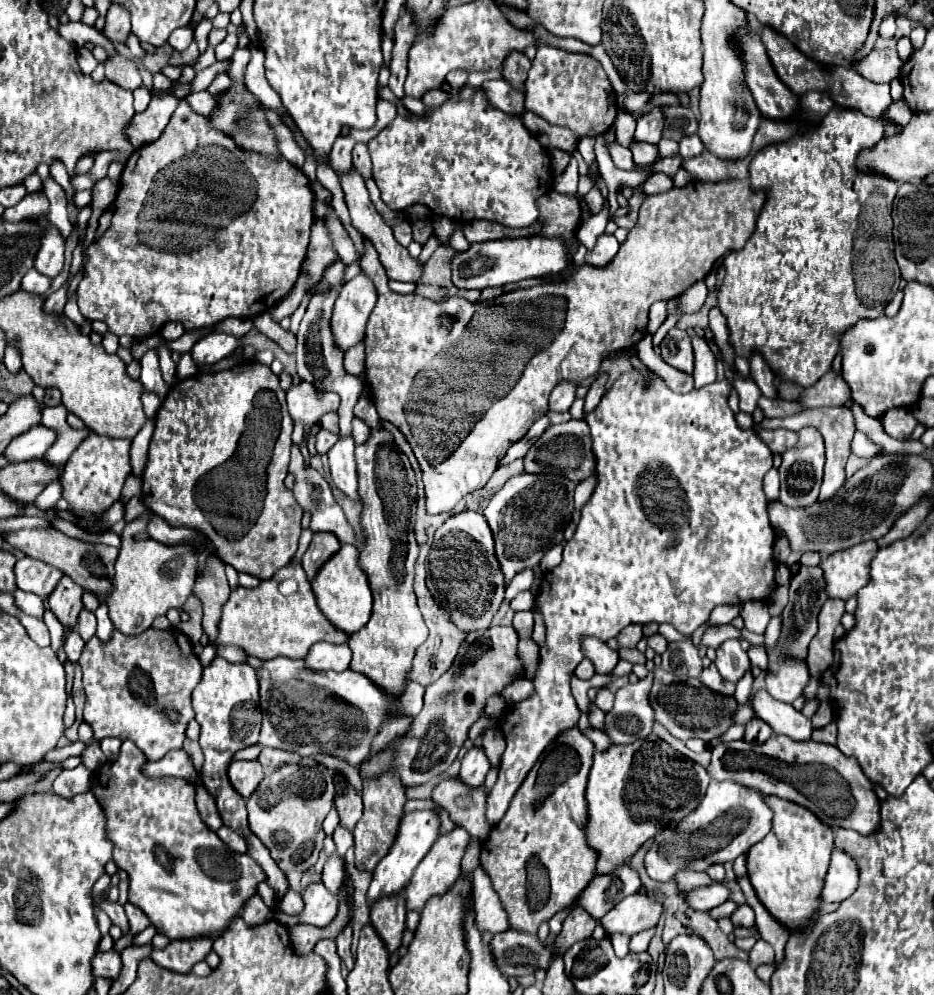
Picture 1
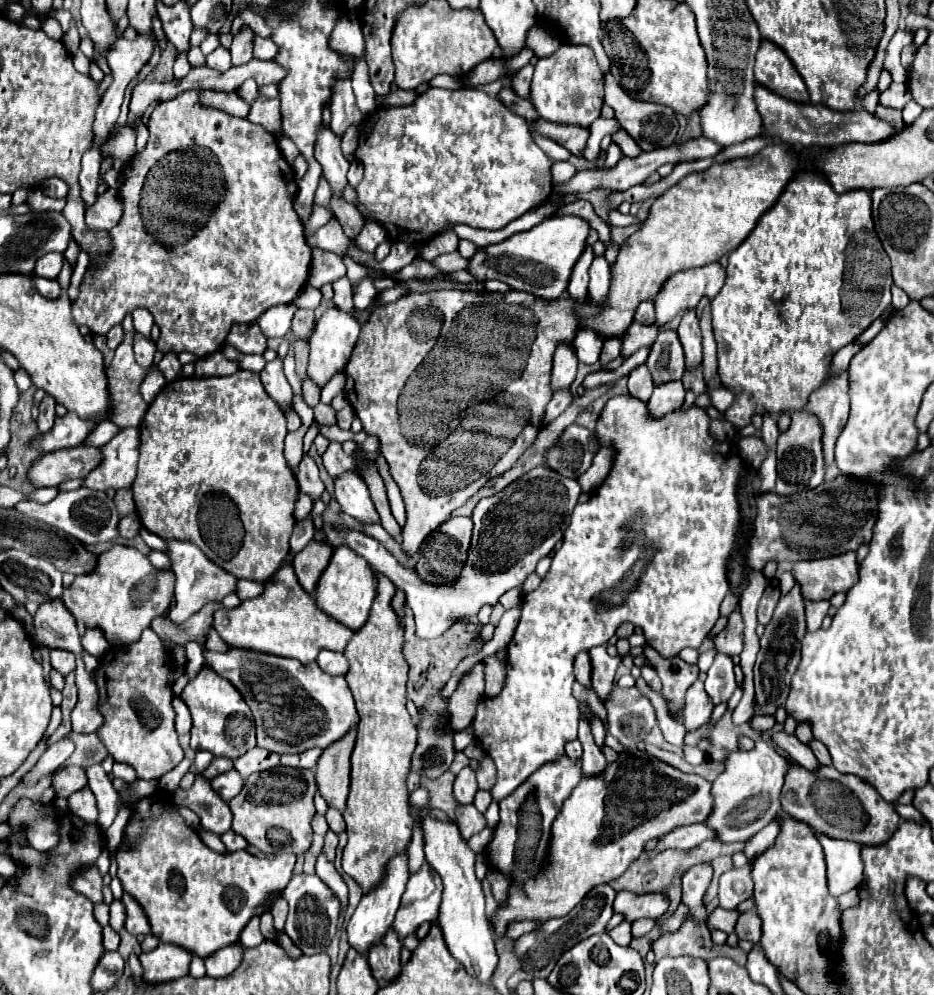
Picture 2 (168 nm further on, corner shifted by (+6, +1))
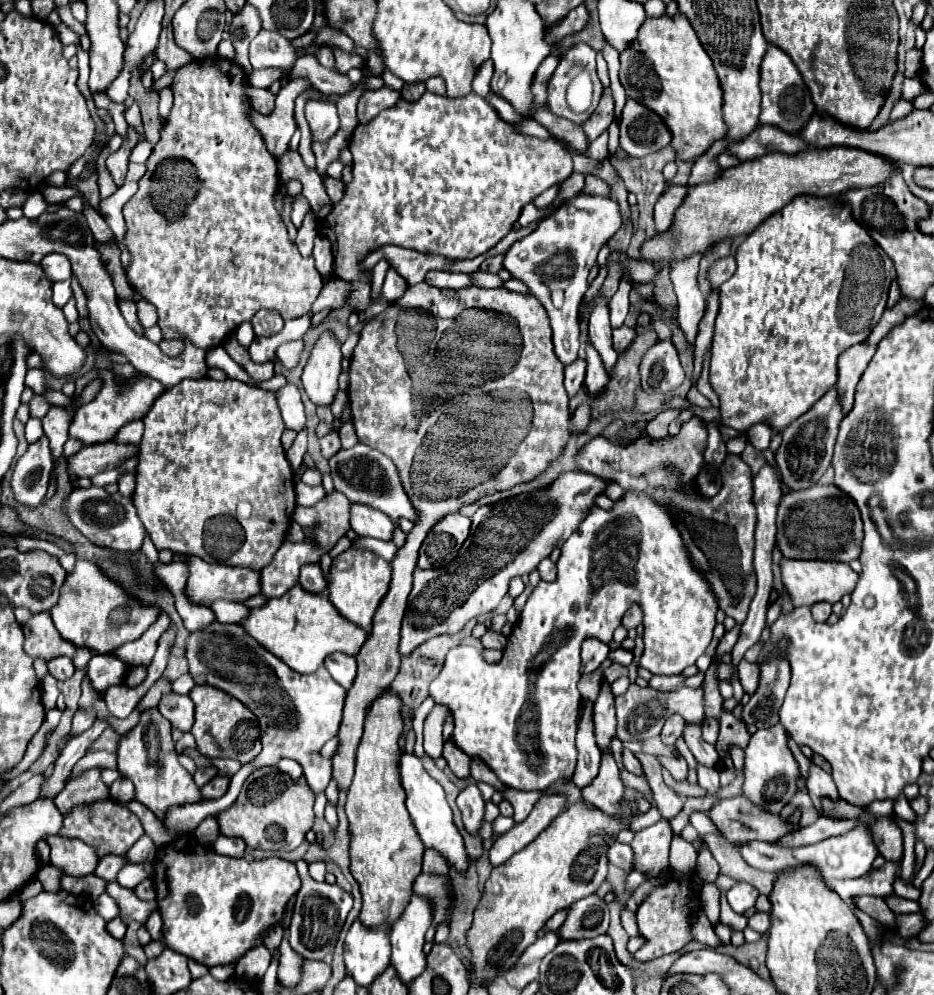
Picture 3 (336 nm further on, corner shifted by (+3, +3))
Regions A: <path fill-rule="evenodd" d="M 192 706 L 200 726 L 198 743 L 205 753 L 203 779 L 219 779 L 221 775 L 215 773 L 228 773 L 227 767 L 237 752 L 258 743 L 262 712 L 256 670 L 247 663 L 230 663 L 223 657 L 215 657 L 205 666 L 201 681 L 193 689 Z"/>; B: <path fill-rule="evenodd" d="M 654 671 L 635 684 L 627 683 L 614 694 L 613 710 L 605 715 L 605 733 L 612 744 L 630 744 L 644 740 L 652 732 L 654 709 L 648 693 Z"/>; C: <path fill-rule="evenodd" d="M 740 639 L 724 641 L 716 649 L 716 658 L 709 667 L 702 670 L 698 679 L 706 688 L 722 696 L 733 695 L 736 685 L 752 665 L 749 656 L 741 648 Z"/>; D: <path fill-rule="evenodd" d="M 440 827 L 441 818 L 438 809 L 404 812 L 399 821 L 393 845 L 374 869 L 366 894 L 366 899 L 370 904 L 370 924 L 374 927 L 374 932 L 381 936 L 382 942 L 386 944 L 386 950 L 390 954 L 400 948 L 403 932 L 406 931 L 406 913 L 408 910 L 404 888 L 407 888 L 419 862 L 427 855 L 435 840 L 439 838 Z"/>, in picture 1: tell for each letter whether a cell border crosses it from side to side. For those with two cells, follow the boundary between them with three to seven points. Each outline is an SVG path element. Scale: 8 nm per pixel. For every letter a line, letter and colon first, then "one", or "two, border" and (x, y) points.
A: one
B: one
C: two, border (714, 662), (717, 671), (734, 684)
D: two, border (403, 890), (395, 895), (382, 896), (370, 904)

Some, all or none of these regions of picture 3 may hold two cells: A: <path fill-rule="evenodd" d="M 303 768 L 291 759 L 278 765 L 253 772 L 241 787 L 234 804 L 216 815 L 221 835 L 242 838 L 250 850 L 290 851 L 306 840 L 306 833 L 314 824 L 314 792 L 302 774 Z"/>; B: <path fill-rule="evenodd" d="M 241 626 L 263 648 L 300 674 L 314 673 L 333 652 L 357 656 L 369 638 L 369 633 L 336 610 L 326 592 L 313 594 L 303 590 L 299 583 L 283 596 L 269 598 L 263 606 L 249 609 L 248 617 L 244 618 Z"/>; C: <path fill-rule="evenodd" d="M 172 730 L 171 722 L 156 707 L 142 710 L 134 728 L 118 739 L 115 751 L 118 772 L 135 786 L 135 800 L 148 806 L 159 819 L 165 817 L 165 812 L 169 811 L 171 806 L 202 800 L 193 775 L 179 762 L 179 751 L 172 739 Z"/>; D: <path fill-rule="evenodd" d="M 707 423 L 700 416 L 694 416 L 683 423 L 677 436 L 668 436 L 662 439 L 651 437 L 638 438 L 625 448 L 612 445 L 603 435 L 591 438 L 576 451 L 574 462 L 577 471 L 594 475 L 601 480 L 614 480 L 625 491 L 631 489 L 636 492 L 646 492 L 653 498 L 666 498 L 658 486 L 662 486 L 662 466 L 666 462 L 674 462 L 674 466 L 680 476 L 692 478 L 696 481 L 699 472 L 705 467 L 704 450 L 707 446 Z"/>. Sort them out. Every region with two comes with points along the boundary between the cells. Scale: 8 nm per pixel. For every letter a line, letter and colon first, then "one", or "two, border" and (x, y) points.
A: two, border (276, 766), (294, 778), (302, 775)
B: one
C: one
D: one

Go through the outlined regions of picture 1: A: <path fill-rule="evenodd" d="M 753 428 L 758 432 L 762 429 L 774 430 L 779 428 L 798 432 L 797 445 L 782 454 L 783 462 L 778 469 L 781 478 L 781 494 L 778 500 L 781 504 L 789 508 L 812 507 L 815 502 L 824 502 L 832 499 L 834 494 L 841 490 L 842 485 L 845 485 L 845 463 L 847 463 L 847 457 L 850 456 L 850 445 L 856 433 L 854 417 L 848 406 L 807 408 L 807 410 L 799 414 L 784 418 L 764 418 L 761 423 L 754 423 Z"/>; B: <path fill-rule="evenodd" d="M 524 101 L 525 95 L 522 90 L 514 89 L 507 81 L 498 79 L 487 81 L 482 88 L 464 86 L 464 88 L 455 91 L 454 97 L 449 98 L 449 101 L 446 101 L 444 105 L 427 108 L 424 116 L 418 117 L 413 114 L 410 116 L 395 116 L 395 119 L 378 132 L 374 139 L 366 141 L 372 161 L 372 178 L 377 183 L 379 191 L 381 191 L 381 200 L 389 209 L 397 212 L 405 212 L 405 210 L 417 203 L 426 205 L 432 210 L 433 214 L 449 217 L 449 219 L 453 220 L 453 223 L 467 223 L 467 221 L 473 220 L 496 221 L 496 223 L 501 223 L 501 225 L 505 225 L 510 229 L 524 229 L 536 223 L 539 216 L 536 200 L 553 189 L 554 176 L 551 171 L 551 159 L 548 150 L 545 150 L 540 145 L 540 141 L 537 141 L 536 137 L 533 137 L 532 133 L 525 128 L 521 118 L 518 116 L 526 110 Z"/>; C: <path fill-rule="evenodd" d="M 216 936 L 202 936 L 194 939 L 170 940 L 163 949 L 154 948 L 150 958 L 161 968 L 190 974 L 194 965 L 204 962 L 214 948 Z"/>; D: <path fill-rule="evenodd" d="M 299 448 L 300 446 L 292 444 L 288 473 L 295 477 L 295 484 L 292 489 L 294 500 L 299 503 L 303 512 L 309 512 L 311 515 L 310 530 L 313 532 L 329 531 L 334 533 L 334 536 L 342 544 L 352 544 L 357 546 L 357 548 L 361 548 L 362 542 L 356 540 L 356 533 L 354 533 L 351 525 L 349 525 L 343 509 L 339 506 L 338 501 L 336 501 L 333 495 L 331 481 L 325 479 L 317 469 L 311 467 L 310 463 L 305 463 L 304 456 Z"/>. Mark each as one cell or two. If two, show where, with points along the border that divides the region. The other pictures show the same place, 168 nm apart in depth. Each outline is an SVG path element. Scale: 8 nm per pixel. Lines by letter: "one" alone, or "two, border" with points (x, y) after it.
A: two, border (797, 431), (804, 426), (812, 425), (823, 439), (825, 461), (817, 501)
B: two, border (482, 88), (486, 98), (495, 107), (517, 116)
C: one
D: one

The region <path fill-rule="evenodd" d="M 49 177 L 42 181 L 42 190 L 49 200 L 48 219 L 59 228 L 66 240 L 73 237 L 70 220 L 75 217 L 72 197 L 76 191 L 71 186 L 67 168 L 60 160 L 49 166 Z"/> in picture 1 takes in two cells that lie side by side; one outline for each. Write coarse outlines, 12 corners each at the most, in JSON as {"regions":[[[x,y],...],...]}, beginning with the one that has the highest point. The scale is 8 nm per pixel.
{"regions":[[[60,160],[49,166],[50,175],[61,185],[68,199],[68,215],[75,217],[71,186],[67,168]],[[50,174],[42,190],[50,203],[49,221],[66,240],[73,237],[68,199]]]}

